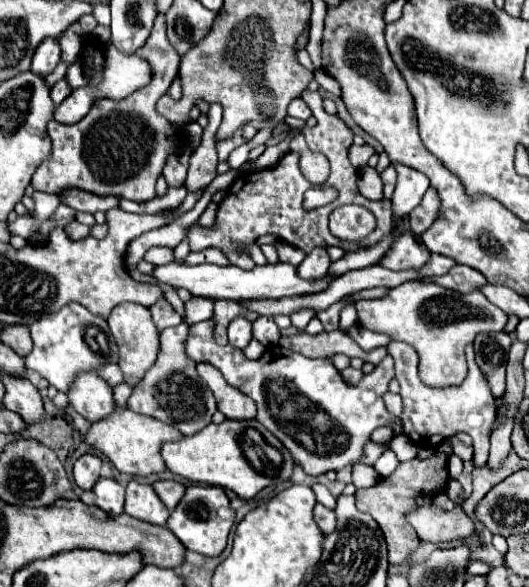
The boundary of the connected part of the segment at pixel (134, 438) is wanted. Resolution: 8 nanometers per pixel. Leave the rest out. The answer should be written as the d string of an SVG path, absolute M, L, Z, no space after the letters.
M117 408L103 420L91 424L91 428L85 434L85 442L91 448L97 448L101 454L105 454L119 472L127 472L133 476L147 476L147 474L157 474L157 472L167 470L161 460L161 454L159 454L161 442L179 440L181 436L183 434L179 434L173 426L169 426L157 418L137 414L129 408Z

